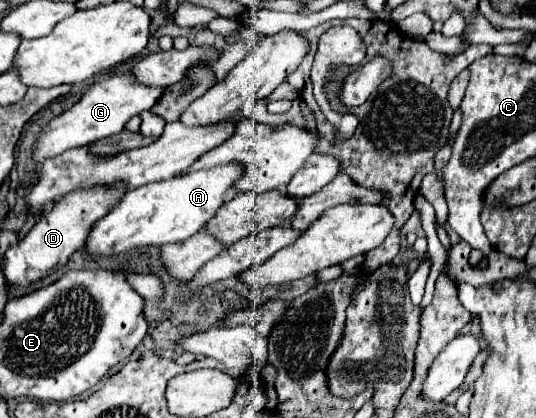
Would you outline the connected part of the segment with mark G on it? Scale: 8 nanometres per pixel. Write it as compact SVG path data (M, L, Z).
M112 75L110 79L94 83L74 107L66 109L58 117L52 117L48 125L40 131L38 141L32 147L34 165L42 167L46 159L56 157L68 149L92 145L104 137L116 135L118 131L124 129L130 117L140 115L144 109L152 109L162 93L164 93L162 87L136 87L130 75Z

